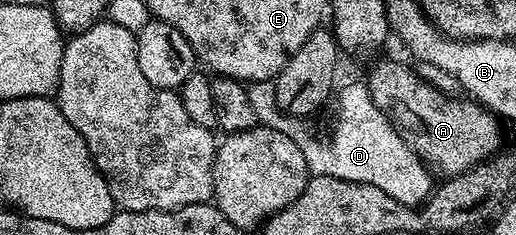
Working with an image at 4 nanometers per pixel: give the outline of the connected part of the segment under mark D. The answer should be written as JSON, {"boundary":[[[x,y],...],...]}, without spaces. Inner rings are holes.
{"boundary":[[[253,80],[247,89],[257,125],[286,134],[302,152],[312,176],[342,178],[343,181],[376,186],[398,202],[412,207],[421,205],[431,195],[434,182],[430,180],[432,176],[427,165],[398,134],[384,111],[373,102],[365,81],[350,82],[337,91],[330,135],[312,132],[309,121],[287,115],[280,109],[273,81]]]}

